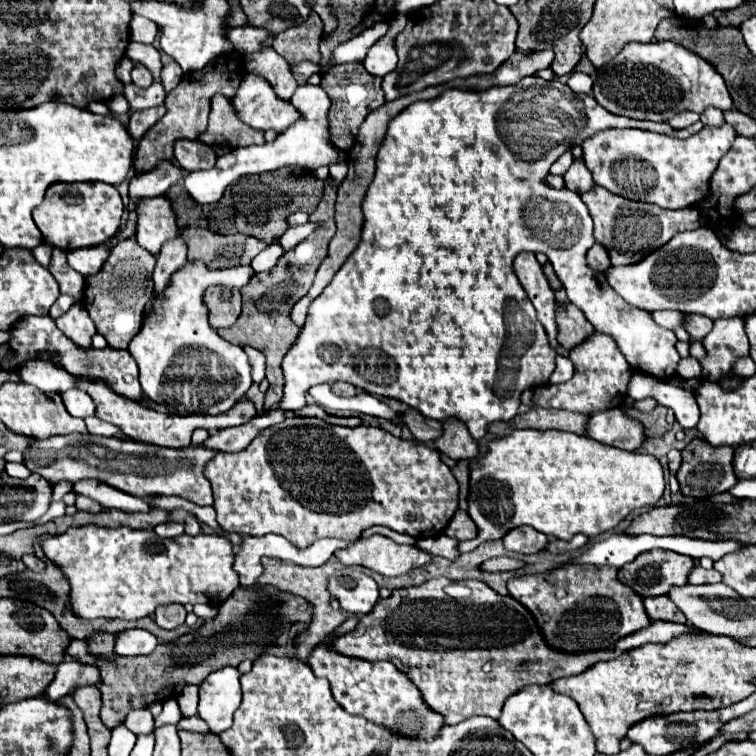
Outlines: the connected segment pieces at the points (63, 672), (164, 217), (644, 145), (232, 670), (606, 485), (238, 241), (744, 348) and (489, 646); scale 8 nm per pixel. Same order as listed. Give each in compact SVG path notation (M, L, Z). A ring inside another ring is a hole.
M64 661L58 665L56 677L48 691L44 693L50 701L60 701L62 697L70 695L78 687L88 687L100 683L98 667L92 663L80 663L80 661Z
M158 195L138 201L138 245L148 249L152 255L158 255L160 247L174 237L178 237L178 225L170 199L166 195Z
M728 123L722 127L704 127L684 141L638 129L606 129L588 137L582 149L584 163L596 185L626 199L654 203L664 209L684 209L702 197L710 175L734 139L736 131Z
M224 667L200 685L198 715L208 723L212 733L222 733L232 725L232 715L240 705L240 671L236 667Z
M534 429L514 431L508 437L492 441L488 453L480 461L470 463L468 513L472 519L476 519L480 533L476 539L460 543L458 551L466 553L478 547L482 541L502 539L510 529L520 525L530 525L548 537L564 541L572 539L576 533L598 537L606 531L612 531L632 511L656 507L662 495L662 465L652 455L614 449L610 445L602 445L590 437L580 437L574 433L542 433Z
M182 229L182 239L188 245L188 261L202 261L208 269L226 269L250 265L250 261L266 247L250 235L218 235L208 229Z
M730 317L714 321L714 329L702 339L708 357L702 359L702 377L718 381L732 369L738 357L748 355L748 337L744 317Z
M446 577L426 581L418 587L396 589L388 599L380 599L376 607L358 621L354 631L334 639L330 647L338 653L344 653L348 657L358 657L364 661L392 661L400 671L406 671L410 675L412 683L422 691L422 697L430 705L430 709L442 713L446 717L446 725L456 725L474 715L488 715L492 719L498 719L506 699L518 693L520 689L524 689L526 685L546 685L560 677L578 675L598 661L616 659L622 653L642 647L646 643L666 643L680 635L698 635L698 631L686 623L652 621L652 625L648 625L646 629L622 637L622 641L618 641L610 649L572 655L546 645L546 639L542 637L542 631L534 621L534 615L522 603L514 601L514 597L510 595L502 597L482 581L458 581L458 583L470 587L472 595L466 599L450 597L444 591L444 587L450 585Z

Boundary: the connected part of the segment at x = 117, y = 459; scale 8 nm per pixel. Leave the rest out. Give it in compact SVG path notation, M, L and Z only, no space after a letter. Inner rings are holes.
M70 433L62 437L36 439L24 453L24 465L42 475L52 485L58 481L82 481L98 479L134 497L150 495L180 495L196 505L212 505L212 489L204 485L204 463L216 455L212 449L204 447L184 447L168 449L136 441L124 441L118 437L96 437L90 433Z

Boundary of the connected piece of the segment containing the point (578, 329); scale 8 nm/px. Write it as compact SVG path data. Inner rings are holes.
M572 303L560 305L560 309L556 311L556 323L558 323L558 343L564 351L576 349L594 333L590 321L586 321L586 317Z

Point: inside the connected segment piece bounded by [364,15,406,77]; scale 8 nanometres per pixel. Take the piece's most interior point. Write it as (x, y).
(382, 58)

